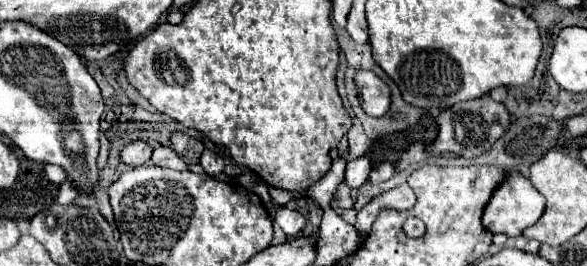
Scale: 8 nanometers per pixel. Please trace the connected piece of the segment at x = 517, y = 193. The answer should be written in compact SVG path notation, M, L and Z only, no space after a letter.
M514 174L506 184L502 184L492 194L492 198L484 210L482 222L490 232L494 232L494 234L502 232L502 234L514 238L514 236L520 236L528 226L538 222L538 218L544 214L544 208L546 208L546 198L532 186L528 176Z

